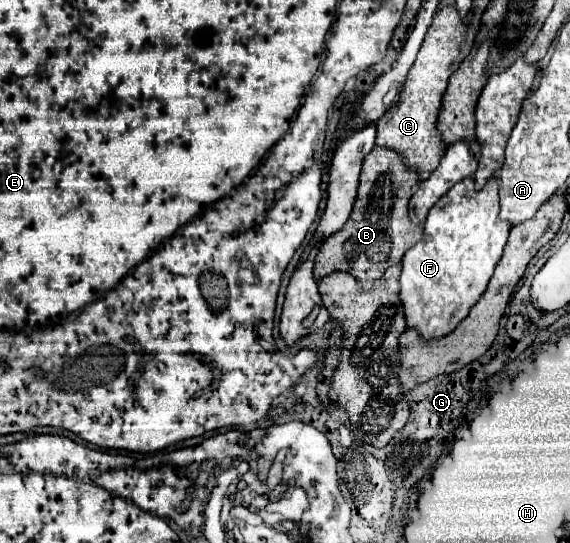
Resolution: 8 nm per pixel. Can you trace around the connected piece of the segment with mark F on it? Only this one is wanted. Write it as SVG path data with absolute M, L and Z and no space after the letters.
M466 177L464 181L456 183L444 197L440 197L440 201L430 209L428 219L424 223L424 237L412 249L406 251L402 259L402 275L400 275L400 301L404 307L406 327L416 329L422 341L432 341L452 333L488 287L488 281L502 257L510 231L510 225L502 221L498 213L500 213L500 205L498 205L496 177L490 179L482 191L476 191L474 181Z

